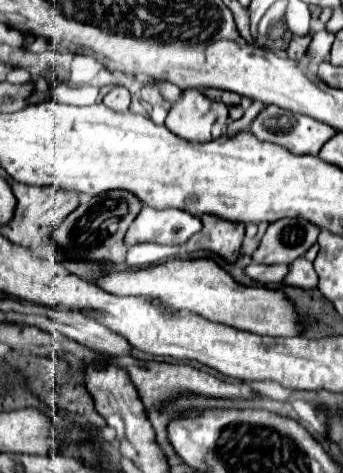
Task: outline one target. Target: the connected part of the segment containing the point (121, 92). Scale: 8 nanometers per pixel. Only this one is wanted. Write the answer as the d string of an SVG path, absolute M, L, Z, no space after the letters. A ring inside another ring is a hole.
M114 86L106 96L104 96L104 106L108 106L114 112L126 112L130 106L130 92L124 86Z

